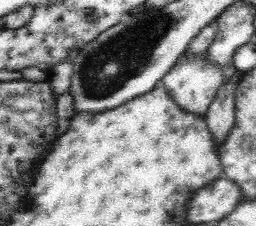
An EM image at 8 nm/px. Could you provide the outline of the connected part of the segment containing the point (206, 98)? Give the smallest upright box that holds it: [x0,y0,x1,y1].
[162,55,223,116]

